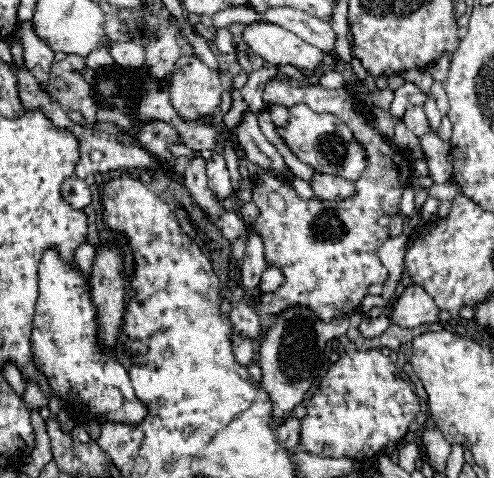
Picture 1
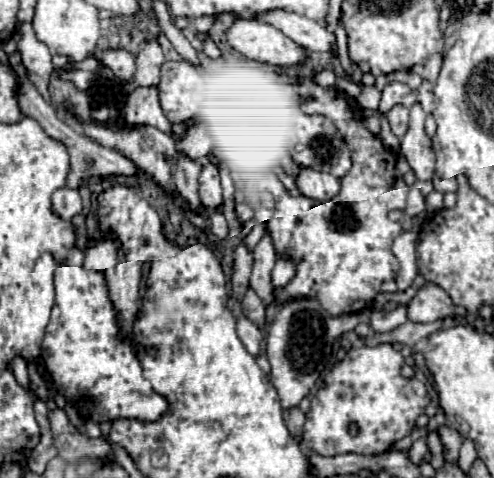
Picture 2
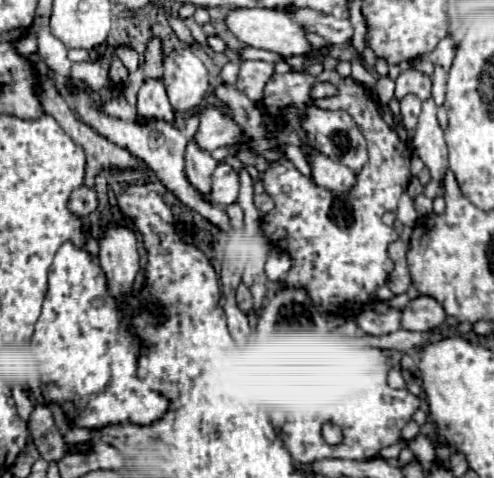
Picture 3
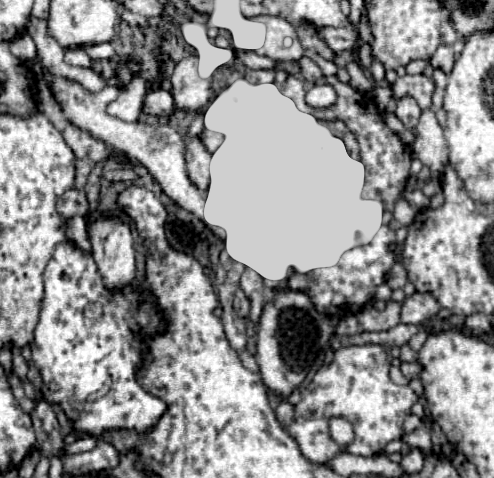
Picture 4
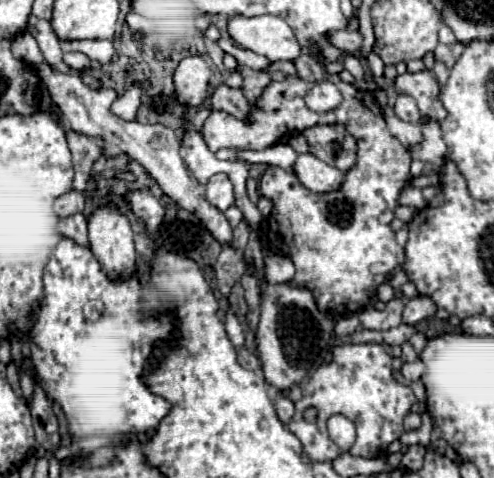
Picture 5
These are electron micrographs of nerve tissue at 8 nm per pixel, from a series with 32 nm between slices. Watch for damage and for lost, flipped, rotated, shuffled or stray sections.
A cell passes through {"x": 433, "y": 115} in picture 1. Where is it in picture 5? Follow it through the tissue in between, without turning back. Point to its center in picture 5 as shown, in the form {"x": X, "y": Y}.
{"x": 433, "y": 150}

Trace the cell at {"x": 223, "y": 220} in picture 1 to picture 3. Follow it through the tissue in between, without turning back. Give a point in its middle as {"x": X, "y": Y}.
{"x": 235, "y": 214}

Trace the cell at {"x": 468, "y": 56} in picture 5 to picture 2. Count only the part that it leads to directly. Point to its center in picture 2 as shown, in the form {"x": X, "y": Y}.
{"x": 484, "y": 110}

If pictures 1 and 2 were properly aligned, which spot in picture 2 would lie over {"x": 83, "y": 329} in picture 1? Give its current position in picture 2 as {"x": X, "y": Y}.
{"x": 96, "y": 330}

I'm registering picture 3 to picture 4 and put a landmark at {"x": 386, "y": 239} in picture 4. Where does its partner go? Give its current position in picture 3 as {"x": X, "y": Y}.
{"x": 390, "y": 240}

